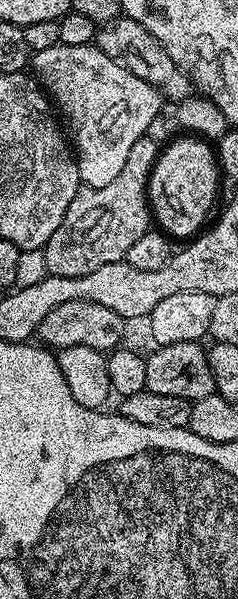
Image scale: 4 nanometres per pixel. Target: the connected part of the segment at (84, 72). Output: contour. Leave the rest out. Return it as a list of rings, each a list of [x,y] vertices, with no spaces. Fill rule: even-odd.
[[[93,43],[81,47],[58,44],[45,51],[37,51],[33,54],[33,69],[34,65],[36,73],[34,76],[38,84],[53,102],[58,116],[62,118],[65,125],[67,120],[69,141],[73,146],[75,160],[79,162],[80,182],[89,189],[105,187],[108,183],[113,183],[121,167],[125,167],[125,159],[129,159],[129,151],[133,148],[133,143],[137,143],[137,139],[148,136],[150,129],[147,128],[159,117],[159,101],[161,102],[159,90],[145,83],[145,79],[137,79],[133,71],[109,59]]]

